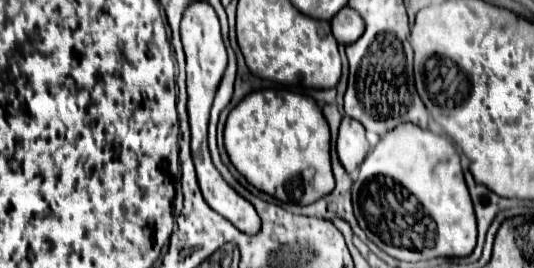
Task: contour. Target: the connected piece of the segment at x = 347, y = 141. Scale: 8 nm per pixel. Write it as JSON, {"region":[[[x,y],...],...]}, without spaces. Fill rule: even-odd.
{"region":[[[343,117],[343,123],[339,127],[337,153],[339,153],[341,165],[349,173],[363,163],[363,159],[369,153],[369,143],[365,137],[365,127],[359,121],[351,117]]]}

